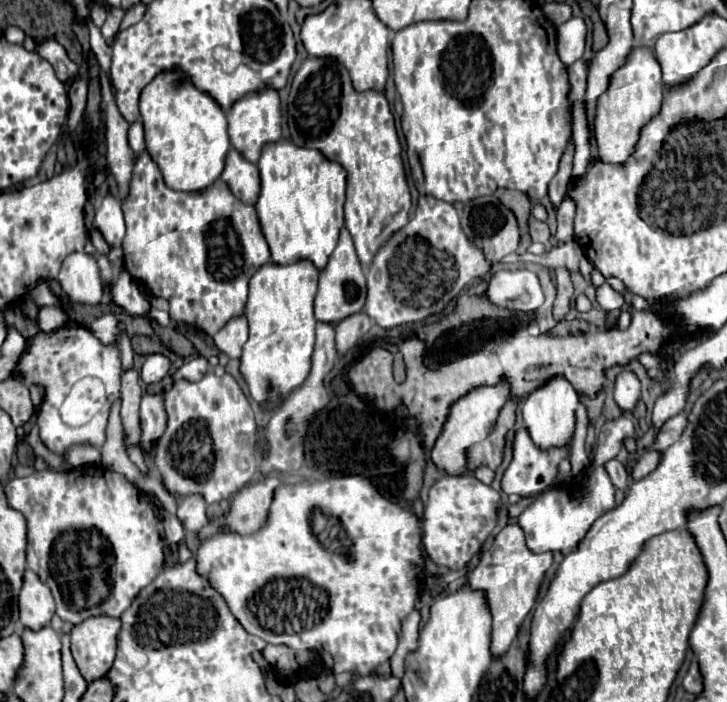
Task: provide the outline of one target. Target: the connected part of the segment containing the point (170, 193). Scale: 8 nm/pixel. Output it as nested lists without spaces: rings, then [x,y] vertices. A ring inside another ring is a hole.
[[[144,151],[134,165],[130,193],[122,201],[122,211],[126,219],[126,237],[122,243],[124,265],[132,277],[146,283],[152,295],[168,299],[174,323],[194,325],[214,337],[230,319],[244,315],[248,279],[270,261],[270,251],[260,231],[256,209],[236,199],[222,179],[198,193],[178,193],[166,187],[158,165]]]

